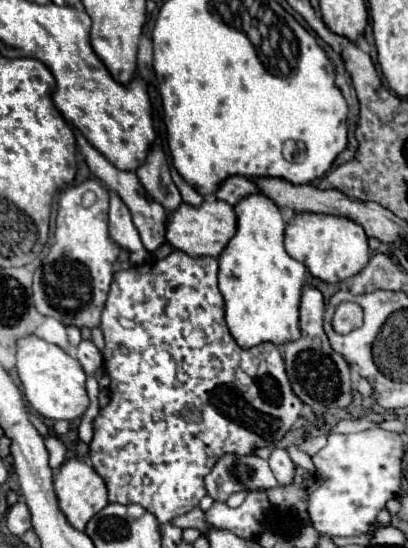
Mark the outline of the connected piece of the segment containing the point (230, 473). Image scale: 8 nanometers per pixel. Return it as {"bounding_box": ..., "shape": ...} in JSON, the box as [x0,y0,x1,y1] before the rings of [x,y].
{"bounding_box":[205,455,275,501],"shape":[[[223,455],[205,477],[205,489],[215,501],[227,501],[231,493],[243,489],[271,489],[275,487],[275,475],[269,463],[257,455]]]}

